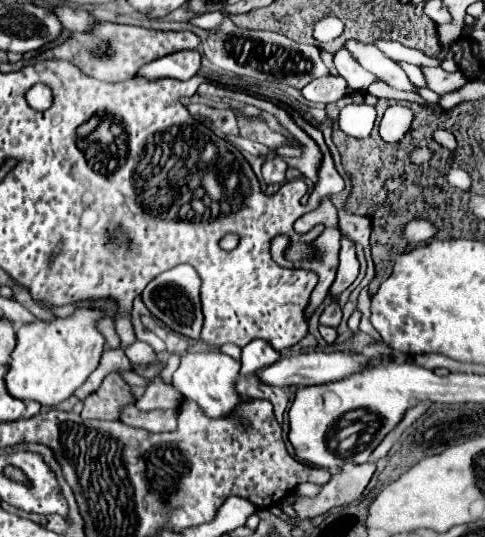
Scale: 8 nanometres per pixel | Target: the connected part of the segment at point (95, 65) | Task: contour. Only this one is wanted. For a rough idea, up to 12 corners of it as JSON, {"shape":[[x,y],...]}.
{"shape":[[103,22],[43,52],[103,82],[195,50],[193,32]]}

